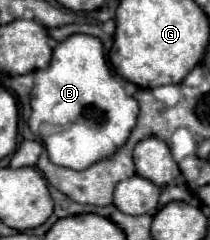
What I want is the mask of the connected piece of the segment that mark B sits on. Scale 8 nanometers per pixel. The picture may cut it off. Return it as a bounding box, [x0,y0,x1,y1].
[28,34,138,170]

